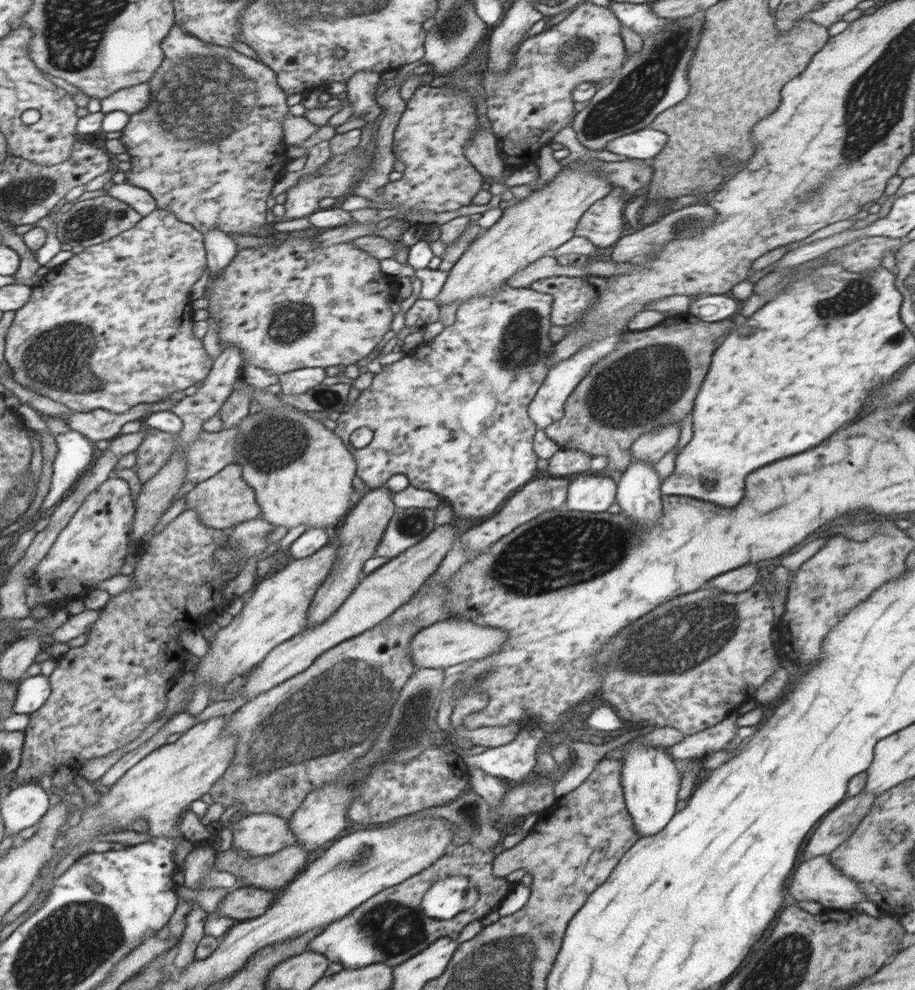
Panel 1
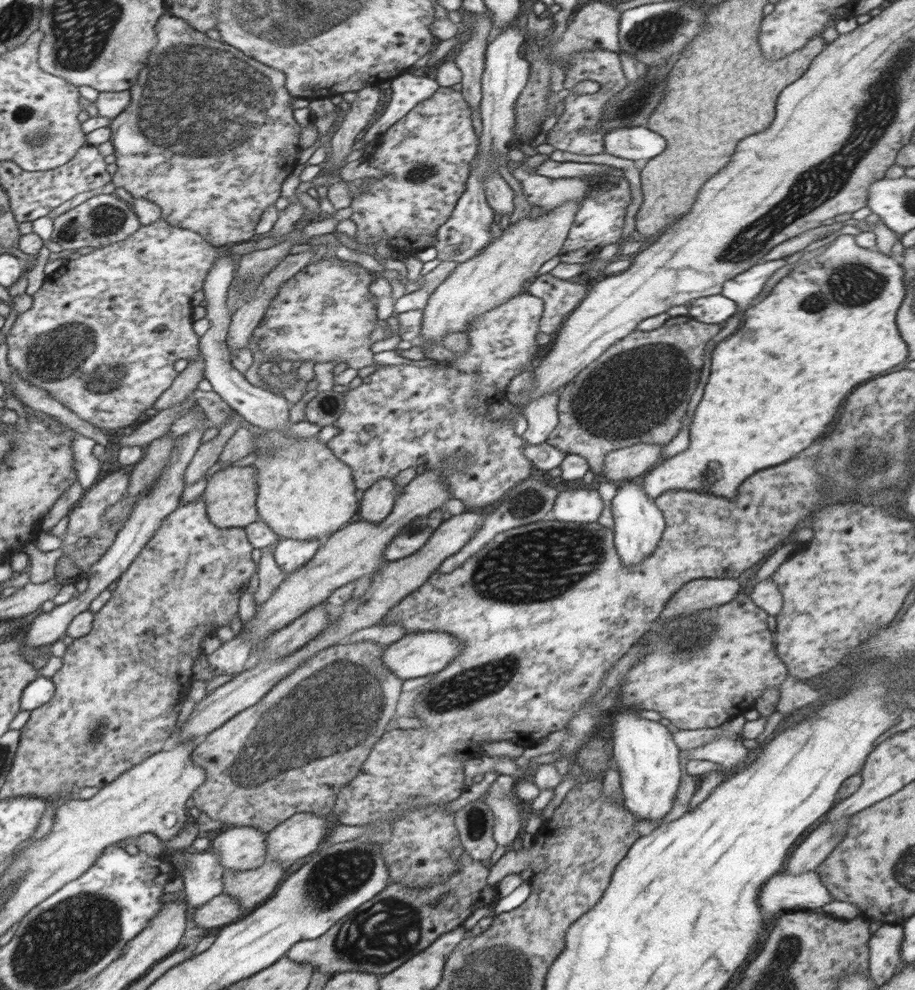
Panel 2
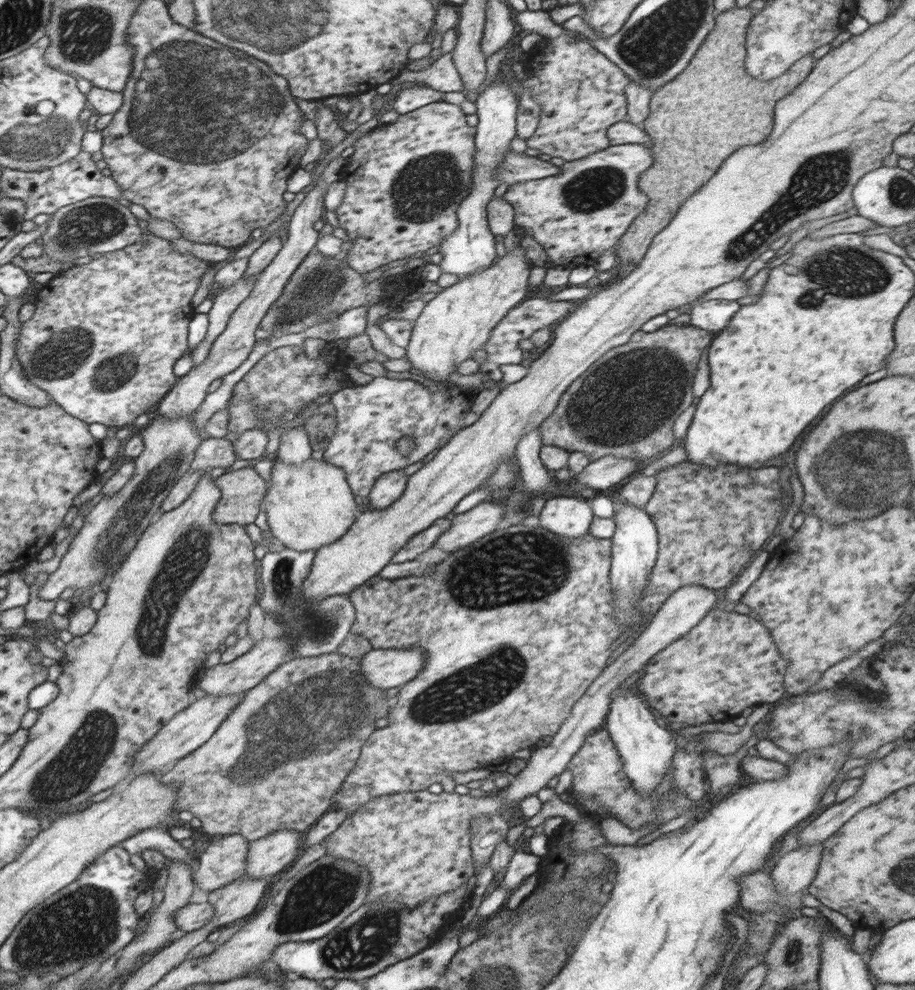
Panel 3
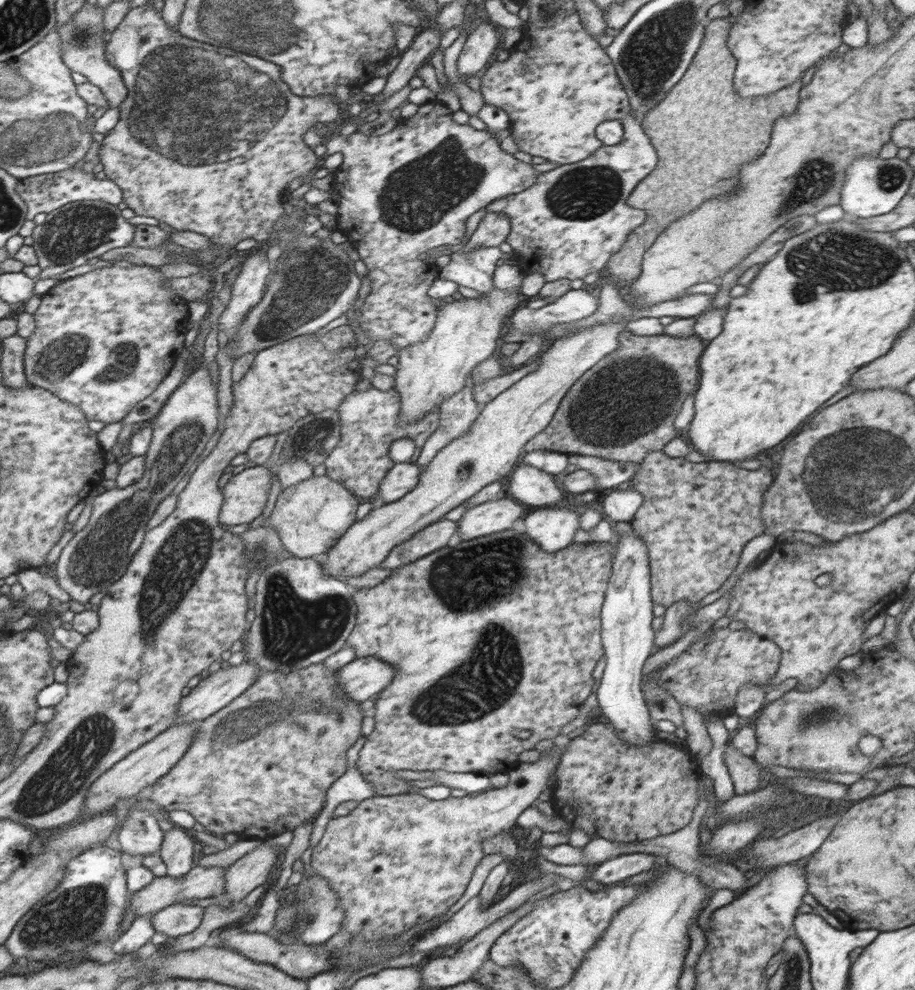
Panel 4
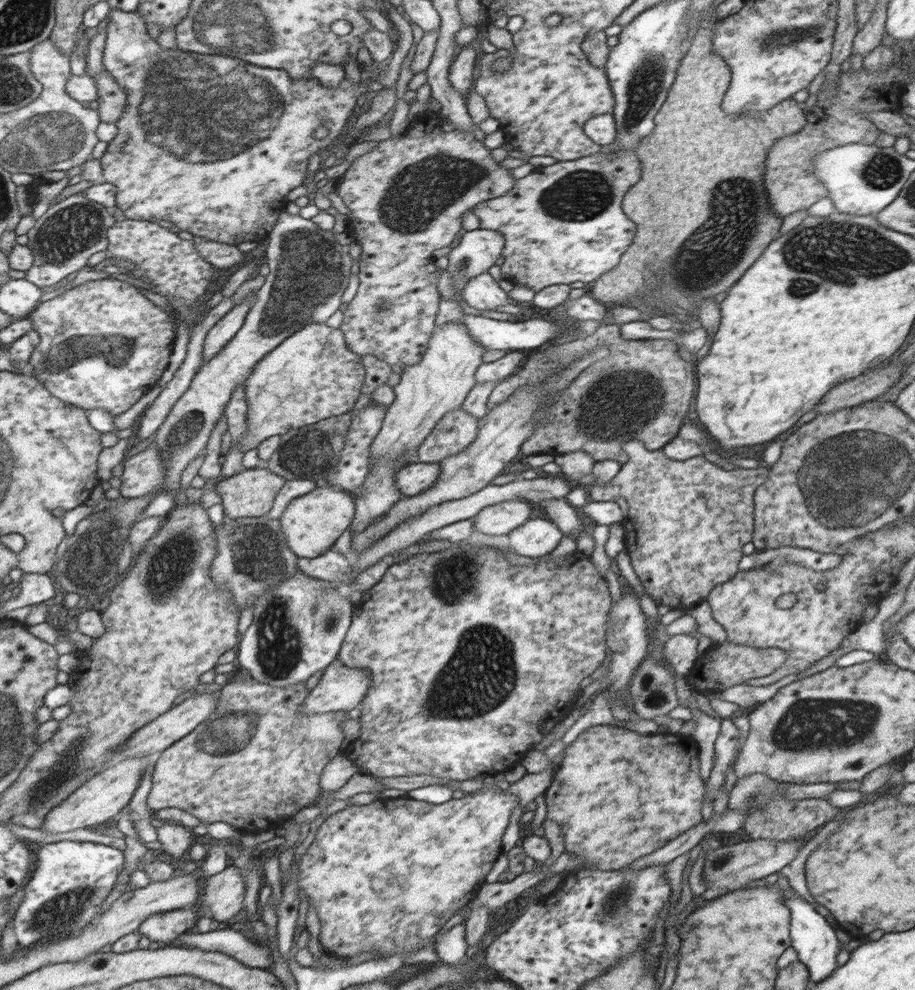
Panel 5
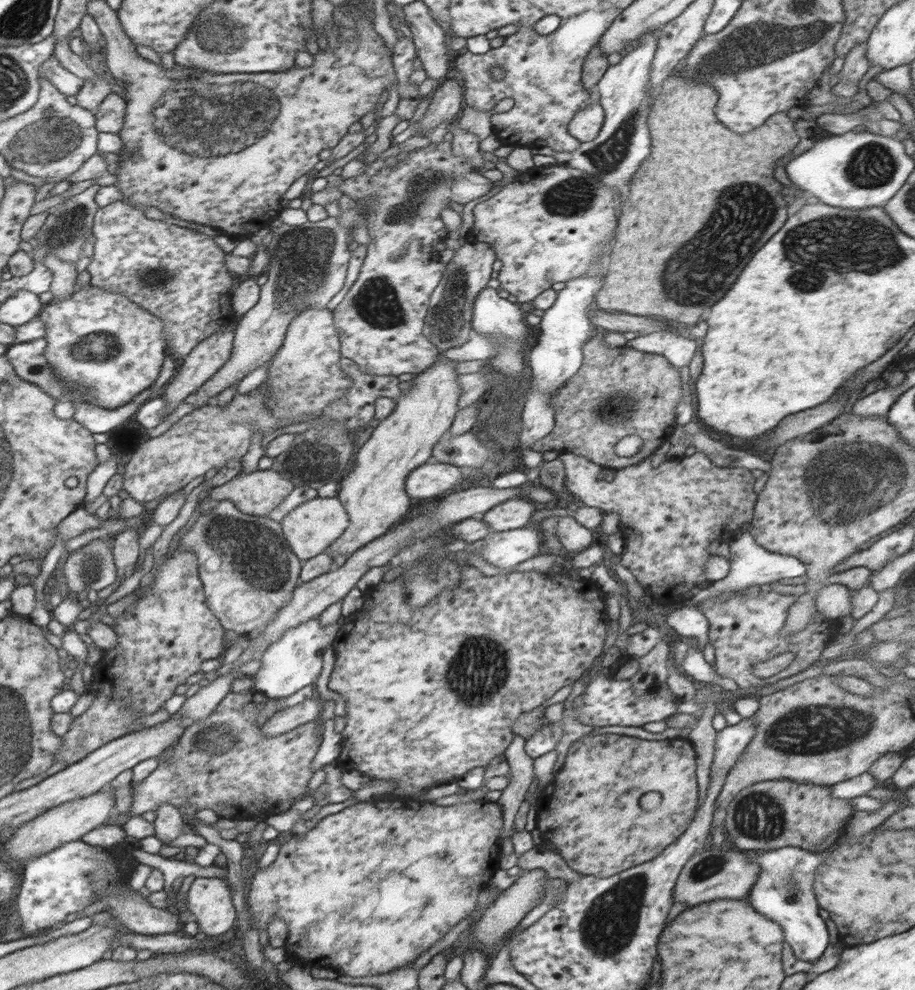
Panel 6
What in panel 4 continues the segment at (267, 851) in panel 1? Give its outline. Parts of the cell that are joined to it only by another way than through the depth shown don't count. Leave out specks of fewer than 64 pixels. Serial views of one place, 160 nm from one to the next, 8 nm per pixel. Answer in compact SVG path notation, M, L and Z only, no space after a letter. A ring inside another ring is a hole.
M200 865L190 869L182 880L176 880L170 876L156 877L148 887L132 892L130 898L130 911L136 913L136 917L144 915L154 915L165 907L181 903L192 902L194 899L202 900L206 898L222 897L226 888L226 868L220 866L200 867Z

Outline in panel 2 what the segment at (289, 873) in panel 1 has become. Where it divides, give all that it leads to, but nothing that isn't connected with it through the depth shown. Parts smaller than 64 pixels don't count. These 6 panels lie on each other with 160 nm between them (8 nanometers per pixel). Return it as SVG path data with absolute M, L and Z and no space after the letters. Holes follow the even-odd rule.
M269 860L258 868L224 872L224 895L236 899L244 911L252 912L275 894L285 869Z

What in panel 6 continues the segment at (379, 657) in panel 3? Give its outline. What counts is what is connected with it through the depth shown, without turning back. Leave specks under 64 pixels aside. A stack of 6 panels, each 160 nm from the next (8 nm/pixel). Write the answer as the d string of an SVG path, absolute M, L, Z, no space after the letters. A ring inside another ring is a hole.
M316 693L311 699L306 699L305 701L299 703L298 705L292 707L286 707L285 709L280 709L276 711L262 726L261 732L265 736L278 736L286 732L290 732L292 729L302 726L303 724L317 721L320 719L320 714L323 710L322 702L327 700L321 700L319 695Z

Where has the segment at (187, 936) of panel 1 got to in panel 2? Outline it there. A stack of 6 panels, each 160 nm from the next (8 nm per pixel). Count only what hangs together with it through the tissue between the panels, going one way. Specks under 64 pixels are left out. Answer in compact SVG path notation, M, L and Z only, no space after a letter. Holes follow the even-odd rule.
M178 850L177 854L168 857L175 868L183 866L184 874L178 878L178 884L186 893L187 928L194 928L192 916L196 908L210 902L212 898L224 892L225 869L219 864L217 854L213 850L193 852Z

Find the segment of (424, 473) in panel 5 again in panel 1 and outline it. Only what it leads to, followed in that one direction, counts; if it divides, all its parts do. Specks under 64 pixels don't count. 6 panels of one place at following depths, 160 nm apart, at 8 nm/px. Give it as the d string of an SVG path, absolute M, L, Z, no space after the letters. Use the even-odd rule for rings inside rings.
M378 487L368 491L345 516L344 526L340 528L336 544L338 544L339 554L332 567L328 578L320 585L316 591L307 612L307 626L314 626L319 622L324 622L329 616L332 616L340 605L350 596L360 582L360 575L364 568L364 562L368 560L375 552L388 527L389 520L395 511L395 502L393 494L384 487Z

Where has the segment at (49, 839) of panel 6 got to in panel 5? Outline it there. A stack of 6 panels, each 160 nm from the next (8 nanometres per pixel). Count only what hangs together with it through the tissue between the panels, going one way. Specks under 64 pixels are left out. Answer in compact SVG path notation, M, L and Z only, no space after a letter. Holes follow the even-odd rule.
M158 753L153 756L135 756L135 758L126 758L115 765L104 767L102 771L94 774L70 796L67 796L62 803L51 808L41 830L50 834L60 834L60 832L72 832L78 828L90 828L90 826L95 827L96 824L108 822L112 816L116 816L122 808L127 806L142 775L150 766L154 767L158 756Z

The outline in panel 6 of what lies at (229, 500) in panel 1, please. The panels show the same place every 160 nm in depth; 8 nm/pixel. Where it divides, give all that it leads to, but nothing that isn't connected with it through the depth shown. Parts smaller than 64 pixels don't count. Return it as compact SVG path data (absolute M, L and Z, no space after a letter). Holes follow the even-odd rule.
M258 470L252 474L240 474L230 482L214 487L210 499L231 500L244 514L266 516L294 487L274 470Z

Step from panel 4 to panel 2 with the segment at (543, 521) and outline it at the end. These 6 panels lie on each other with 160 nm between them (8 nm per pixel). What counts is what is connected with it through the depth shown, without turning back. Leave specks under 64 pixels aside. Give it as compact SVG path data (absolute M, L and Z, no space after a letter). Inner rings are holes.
M596 489L568 490L558 493L549 517L560 522L589 525L597 522L605 505Z

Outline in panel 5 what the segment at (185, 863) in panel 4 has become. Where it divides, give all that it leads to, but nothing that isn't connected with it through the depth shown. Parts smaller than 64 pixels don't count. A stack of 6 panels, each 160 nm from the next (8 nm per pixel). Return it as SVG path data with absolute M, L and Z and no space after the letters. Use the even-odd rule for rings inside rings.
M164 822L157 828L157 837L162 844L161 851L166 851L173 858L172 866L179 868L186 862L188 849L192 846L192 829L174 822Z

